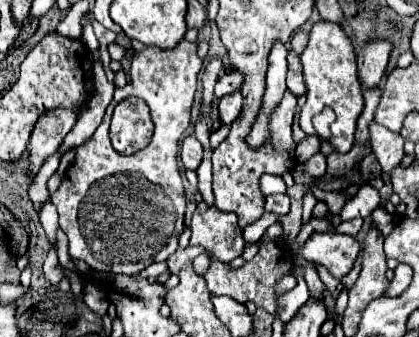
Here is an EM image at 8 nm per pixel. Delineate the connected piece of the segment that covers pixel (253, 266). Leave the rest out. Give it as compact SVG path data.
M262 238L262 244L258 244L258 254L240 268L230 268L228 264L222 264L218 258L212 258L212 254L208 256L210 256L210 268L206 270L204 280L208 284L210 294L226 294L240 304L246 304L250 300L258 308L264 308L270 314L276 312L276 298L278 298L276 282L294 270L292 250L284 242L284 238L278 238L278 250L276 250L276 240Z

